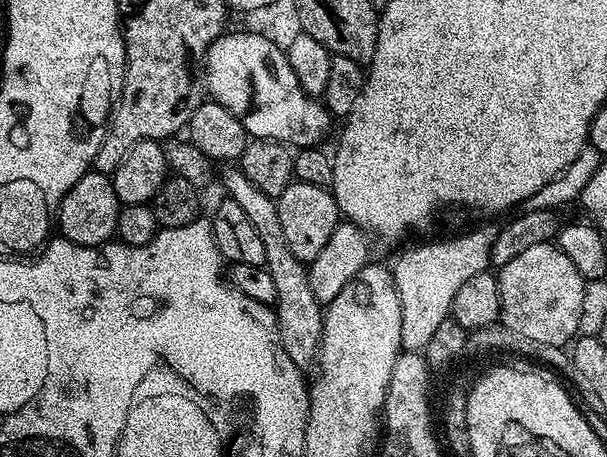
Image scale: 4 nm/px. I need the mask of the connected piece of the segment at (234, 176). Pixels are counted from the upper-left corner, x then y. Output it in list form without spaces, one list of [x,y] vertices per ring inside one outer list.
[[[239,167],[229,168],[232,169],[224,176],[224,188],[228,191],[225,192],[227,199],[238,202],[238,207],[250,217],[262,246],[266,246],[264,267],[268,269],[270,278],[274,278],[276,291],[274,311],[282,350],[290,354],[290,362],[294,362],[297,370],[315,369],[320,354],[325,309],[311,289],[308,277],[309,265],[303,260],[294,258],[294,253],[290,251],[290,245],[286,243],[286,234],[282,234],[282,221],[278,219],[278,206],[275,199],[262,194],[262,190],[258,190],[258,186],[254,186],[254,182],[250,182],[250,178],[246,178],[246,174],[241,172]]]

